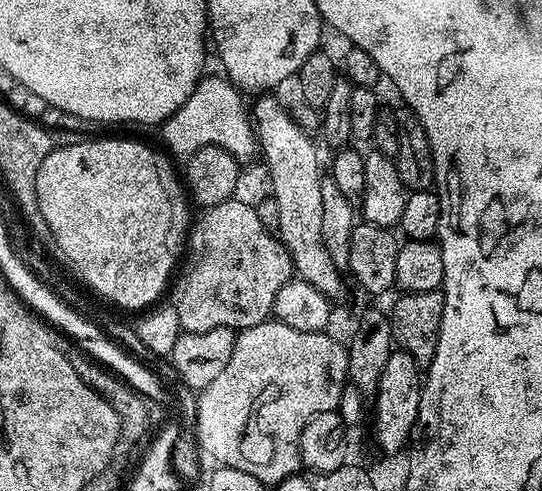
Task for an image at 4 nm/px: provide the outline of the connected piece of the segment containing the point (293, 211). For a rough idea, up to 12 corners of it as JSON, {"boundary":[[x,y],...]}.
{"boundary":[[272,97],[251,104],[275,230],[304,282],[336,301],[320,159]]}

